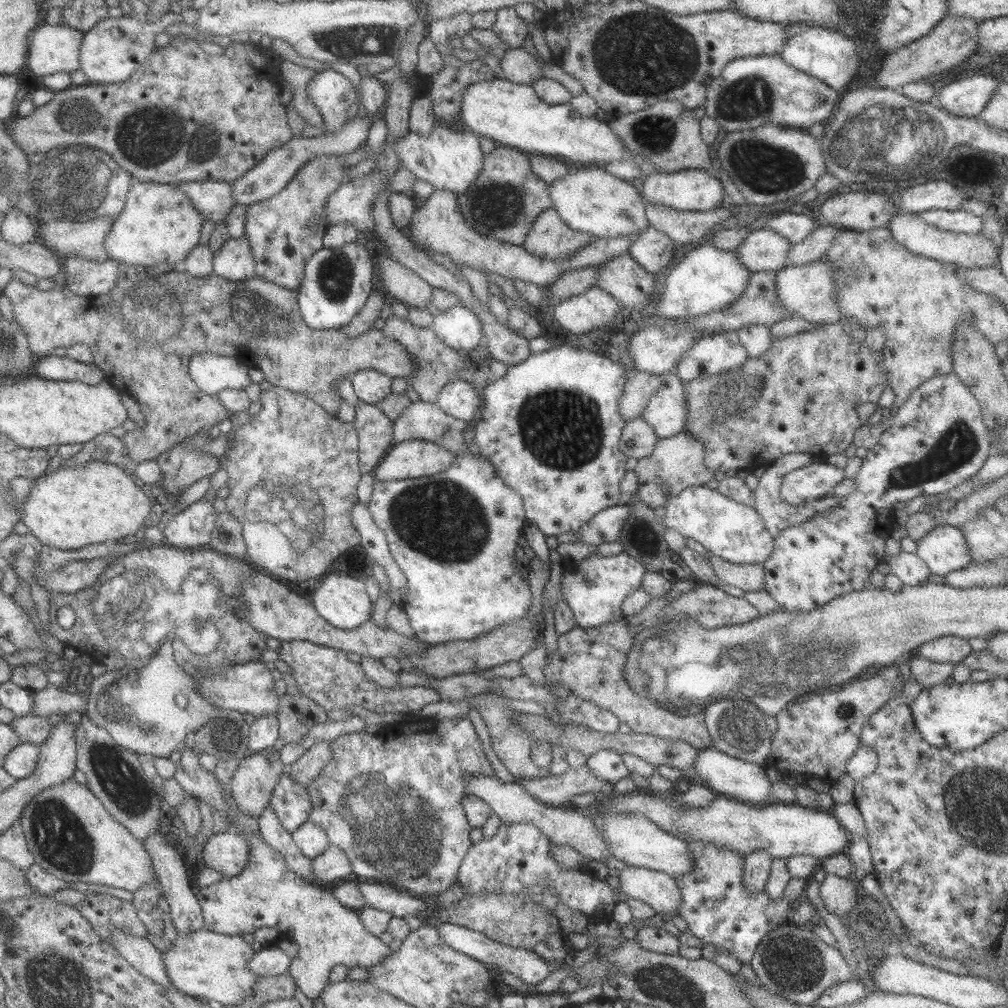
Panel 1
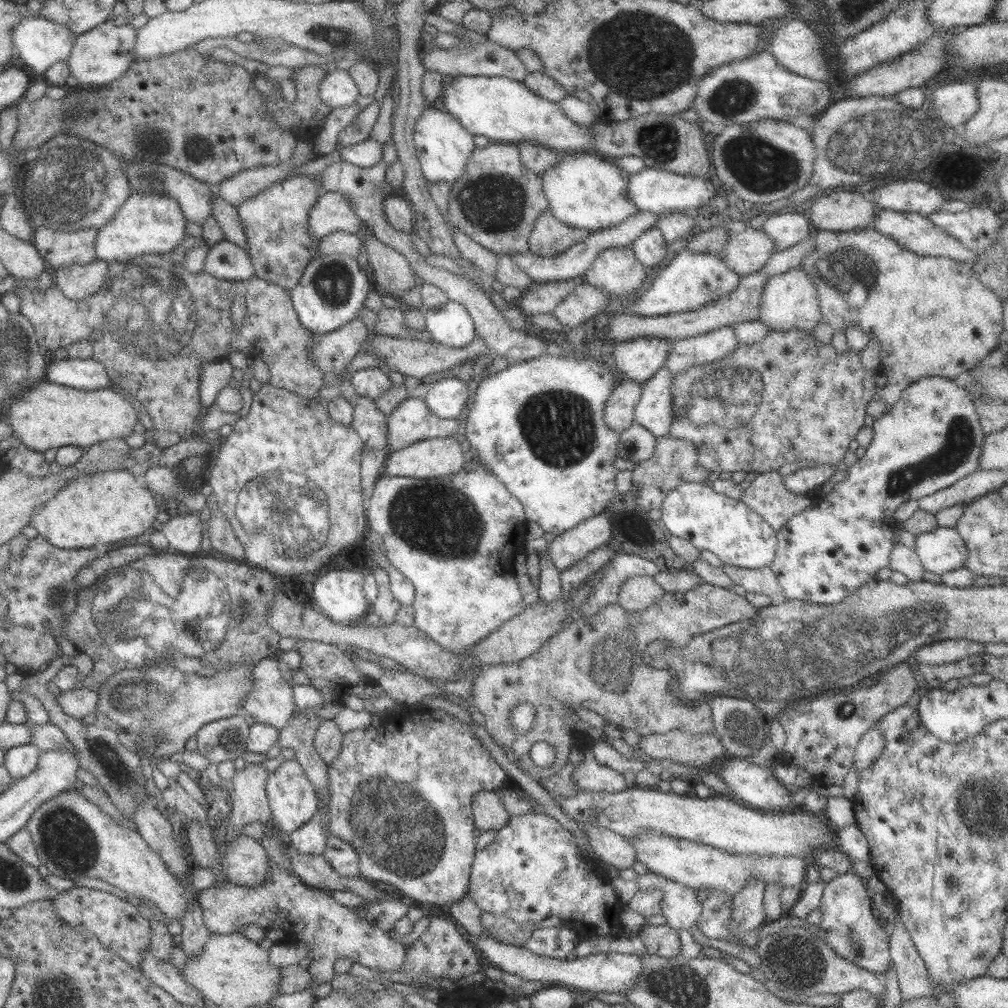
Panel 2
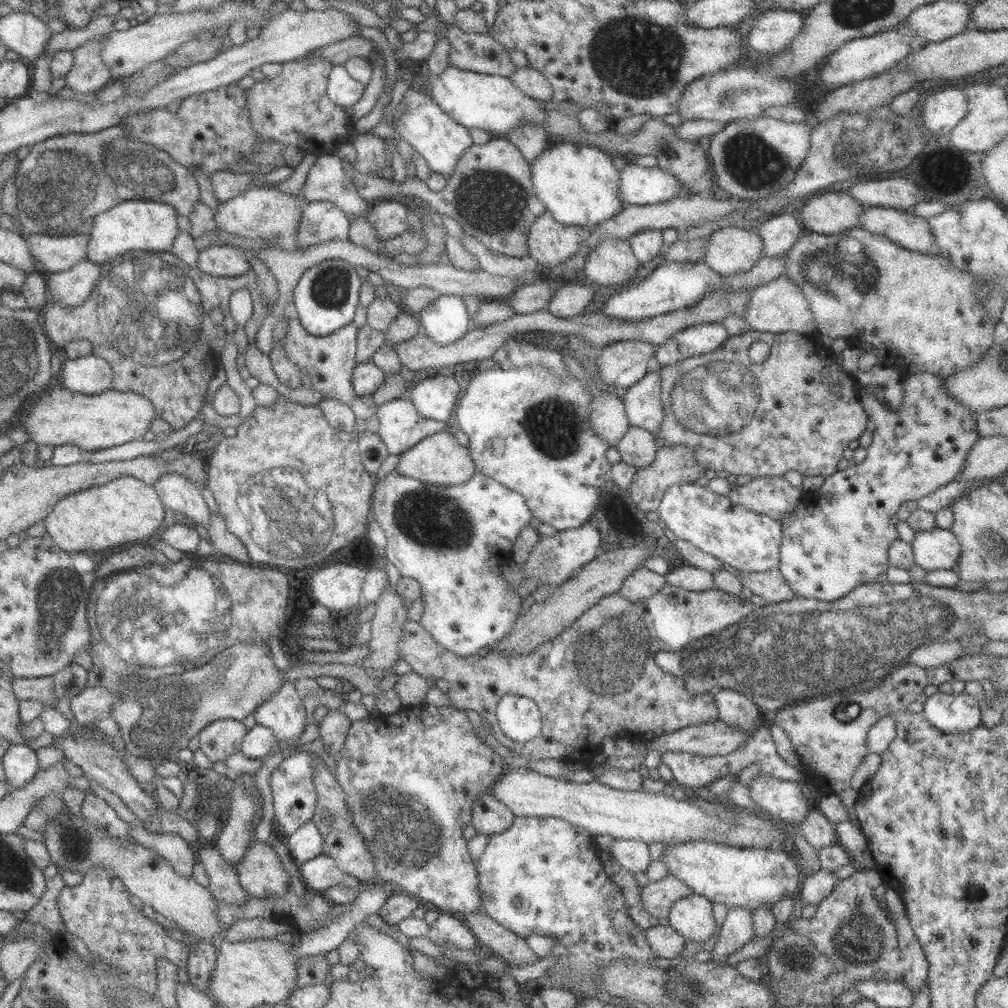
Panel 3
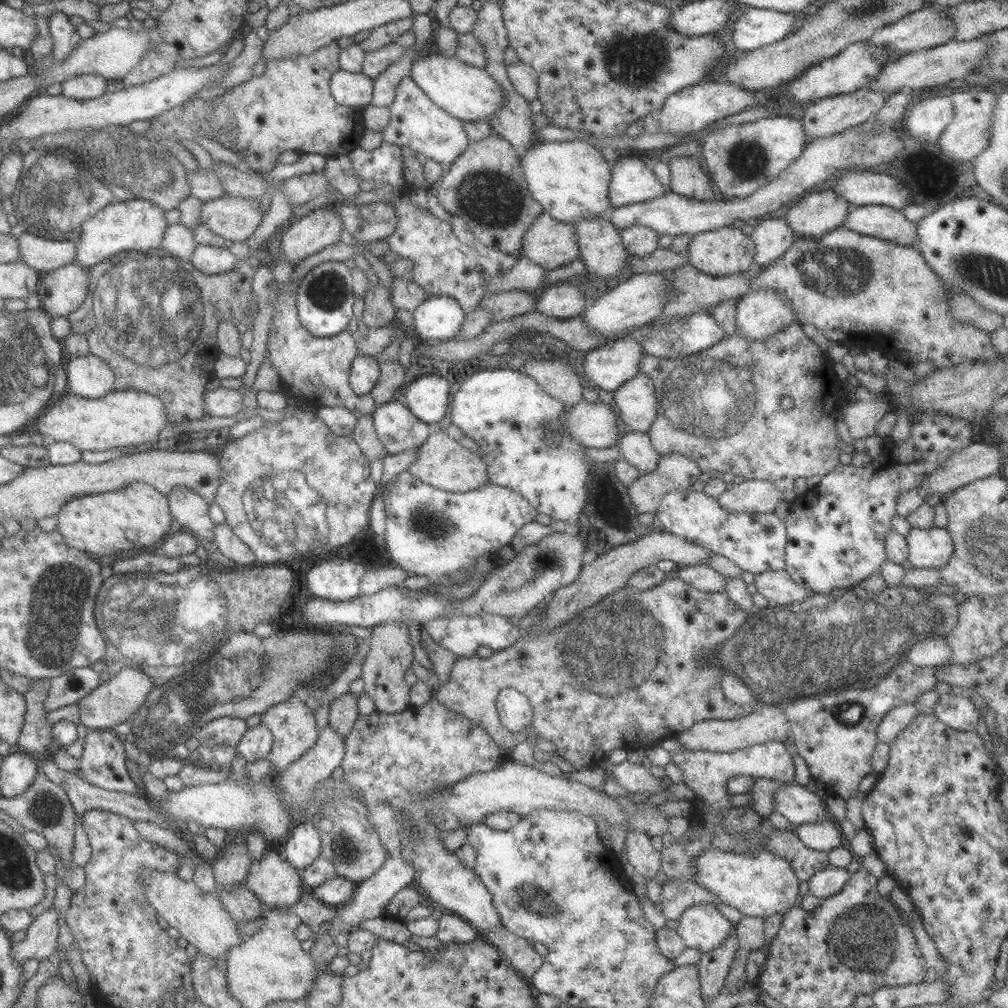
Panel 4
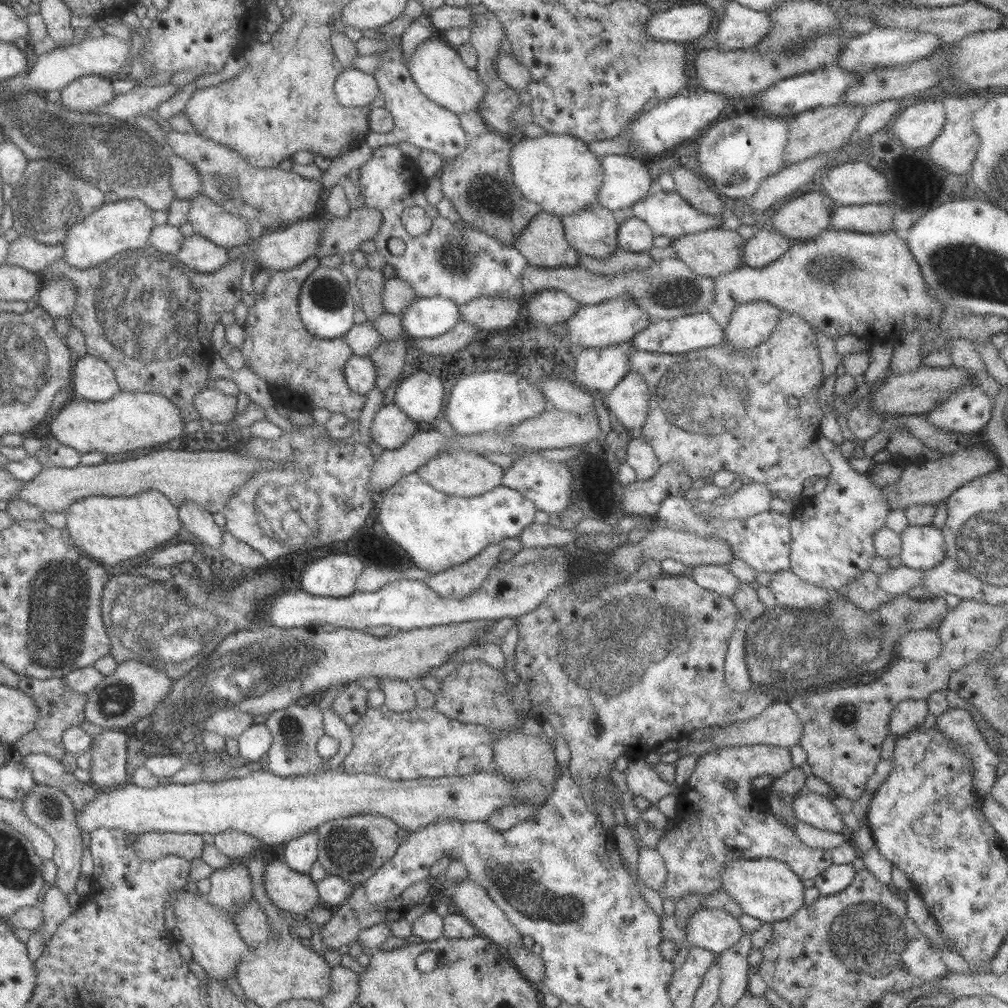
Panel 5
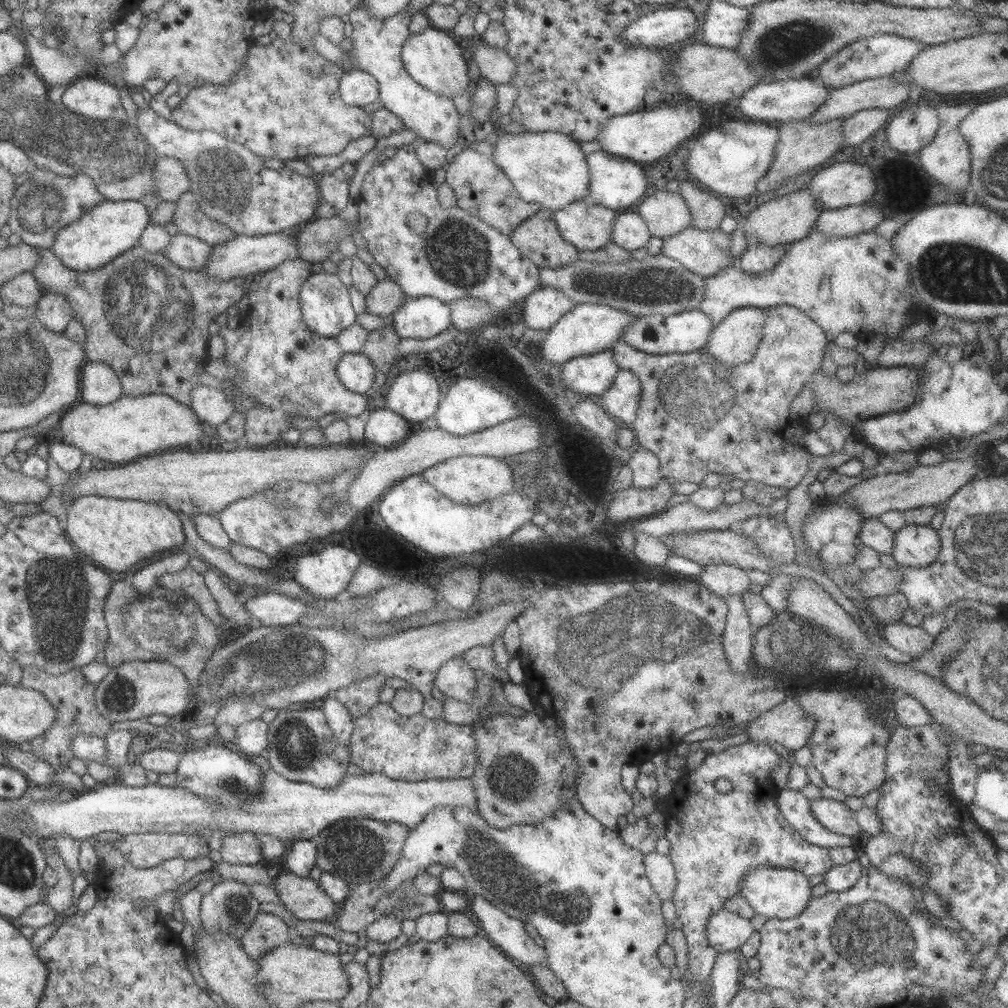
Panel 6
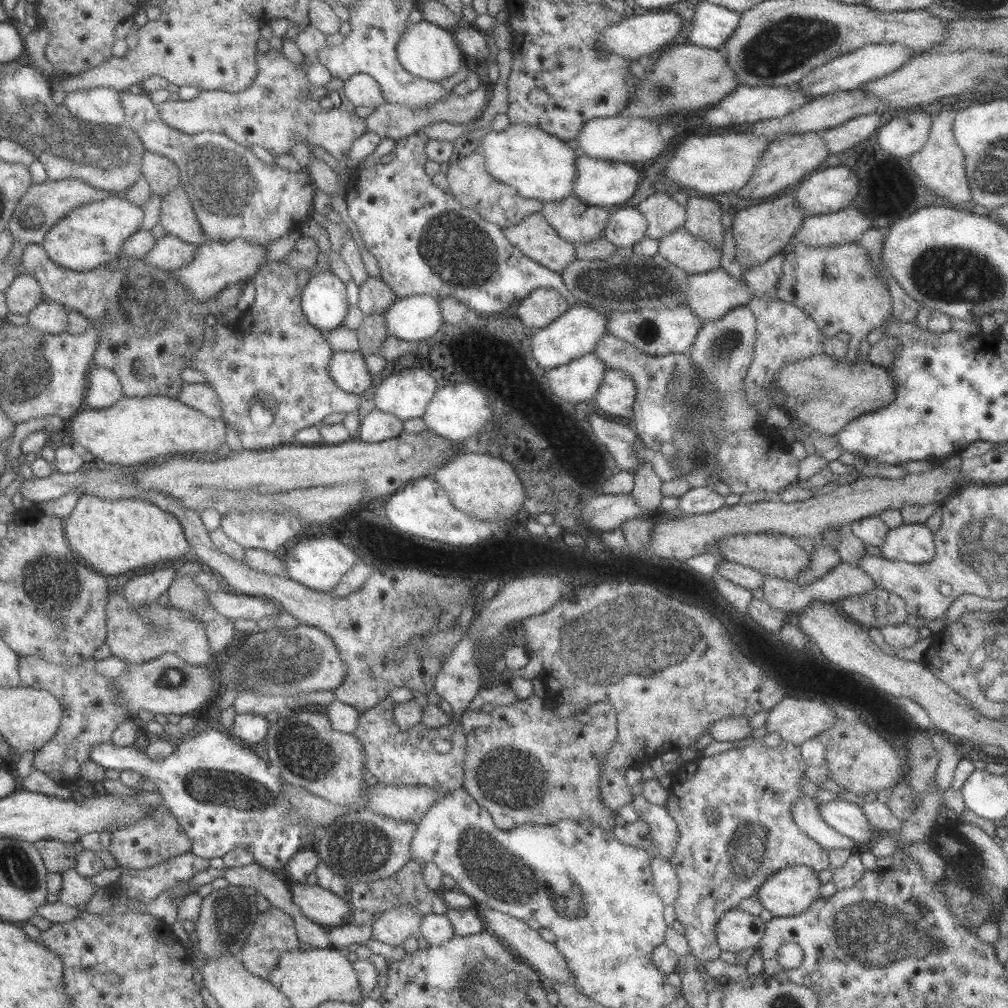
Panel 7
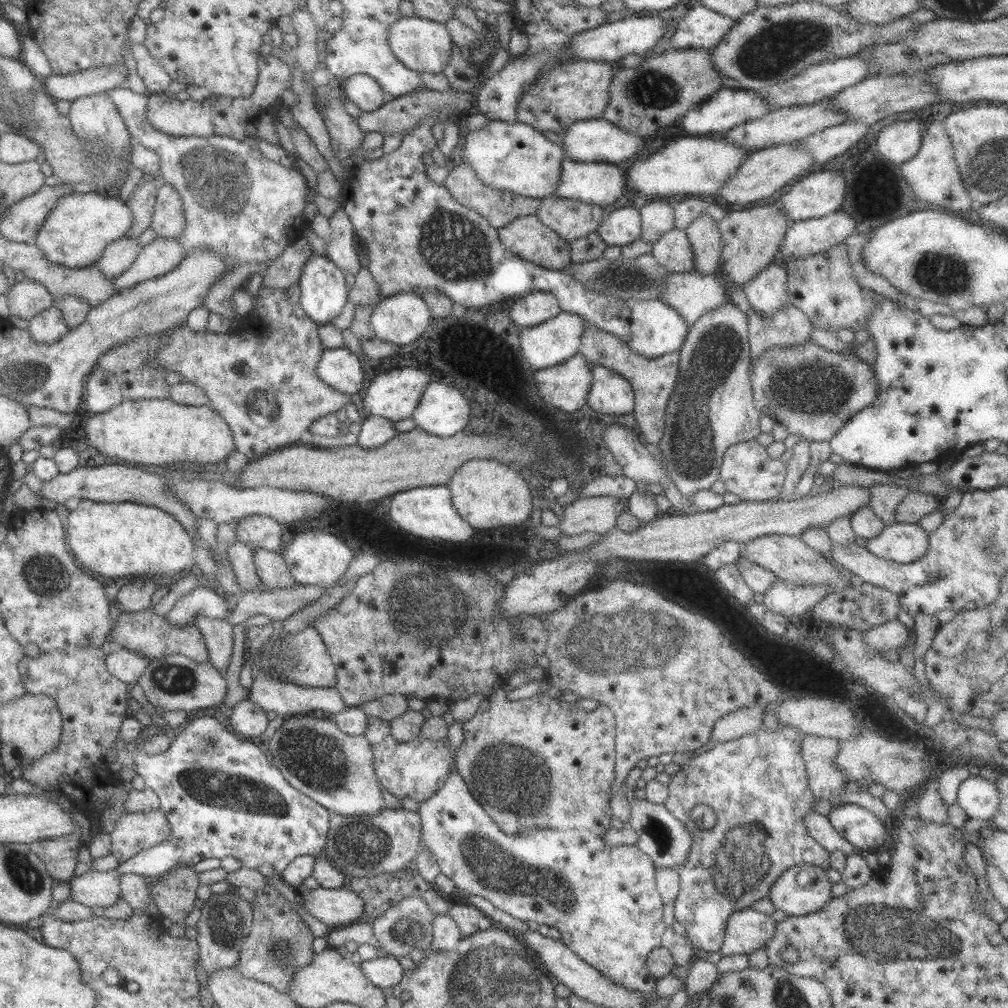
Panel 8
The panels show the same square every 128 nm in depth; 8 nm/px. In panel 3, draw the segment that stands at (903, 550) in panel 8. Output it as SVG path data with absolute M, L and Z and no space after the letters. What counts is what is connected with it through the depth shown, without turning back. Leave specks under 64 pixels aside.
M937 527L914 532L910 545L915 564L925 571L953 569L961 553L961 546L953 533Z

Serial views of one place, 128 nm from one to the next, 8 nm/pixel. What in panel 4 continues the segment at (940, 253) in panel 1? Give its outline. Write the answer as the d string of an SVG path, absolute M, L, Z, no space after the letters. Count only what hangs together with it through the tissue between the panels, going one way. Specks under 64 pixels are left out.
M868 204L851 207L842 226L900 246L915 246L917 242L917 224L903 218L890 206Z

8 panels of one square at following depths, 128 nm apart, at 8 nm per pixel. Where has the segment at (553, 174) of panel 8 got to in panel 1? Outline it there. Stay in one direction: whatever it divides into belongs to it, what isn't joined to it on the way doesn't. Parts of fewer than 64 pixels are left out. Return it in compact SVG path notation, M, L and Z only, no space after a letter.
M593 164L572 166L570 174L567 171L564 172L560 178L553 180L548 188L549 198L553 202L552 207L559 214L559 218L573 230L589 233L595 238L620 238L621 235L635 236L648 226L644 203L636 183L623 181L608 174L603 166Z

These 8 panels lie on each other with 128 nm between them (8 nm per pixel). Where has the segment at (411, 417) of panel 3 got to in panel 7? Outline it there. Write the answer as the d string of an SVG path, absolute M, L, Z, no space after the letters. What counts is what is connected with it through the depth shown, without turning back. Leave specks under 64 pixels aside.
M375 408L359 420L355 439L374 443L395 438L402 431L402 421L396 416Z

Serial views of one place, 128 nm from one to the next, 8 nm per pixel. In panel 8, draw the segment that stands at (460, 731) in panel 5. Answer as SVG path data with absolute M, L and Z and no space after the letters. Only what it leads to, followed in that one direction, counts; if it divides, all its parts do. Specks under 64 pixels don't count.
M368 717L364 734L373 751L373 770L380 784L396 798L415 798L423 802L443 787L445 777L451 773L453 756L447 746L447 738L427 740L420 734L410 742L397 742L390 736L389 722Z

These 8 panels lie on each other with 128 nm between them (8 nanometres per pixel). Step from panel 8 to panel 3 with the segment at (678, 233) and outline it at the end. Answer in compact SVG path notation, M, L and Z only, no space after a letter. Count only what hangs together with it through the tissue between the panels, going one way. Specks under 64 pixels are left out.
M724 227L708 236L702 261L727 276L747 272L762 258L762 243L754 230Z

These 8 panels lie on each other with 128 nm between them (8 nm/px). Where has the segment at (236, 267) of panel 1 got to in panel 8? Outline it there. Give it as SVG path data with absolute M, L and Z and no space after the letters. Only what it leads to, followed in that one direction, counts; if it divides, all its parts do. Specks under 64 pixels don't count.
M156 237L150 244L141 246L133 262L113 279L113 286L115 290L122 291L143 280L163 276L175 268L182 258L182 249L175 239Z

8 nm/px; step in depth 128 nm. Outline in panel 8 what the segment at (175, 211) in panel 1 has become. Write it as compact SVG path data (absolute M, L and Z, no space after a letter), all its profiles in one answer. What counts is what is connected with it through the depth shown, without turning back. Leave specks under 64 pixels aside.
M91 190L87 193L71 191L61 195L55 206L51 207L32 244L53 264L83 268L95 263L109 244L124 237L131 223L131 210L116 196L100 195Z

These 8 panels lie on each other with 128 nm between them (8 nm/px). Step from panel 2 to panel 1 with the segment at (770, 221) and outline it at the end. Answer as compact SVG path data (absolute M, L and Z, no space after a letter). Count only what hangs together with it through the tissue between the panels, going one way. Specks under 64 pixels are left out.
M785 212L785 214L779 213L779 216L771 216L767 228L777 232L791 245L795 245L802 242L818 223L819 221L816 221L811 214L807 216L807 214Z

